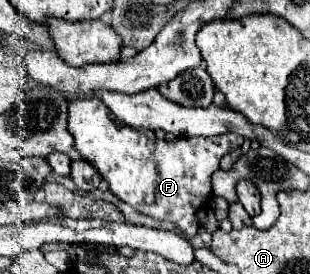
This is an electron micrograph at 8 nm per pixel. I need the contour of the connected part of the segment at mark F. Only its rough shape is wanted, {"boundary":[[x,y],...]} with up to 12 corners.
{"boundary":[[100,98],[68,104],[74,150],[136,212],[190,240],[238,134],[160,140]]}

